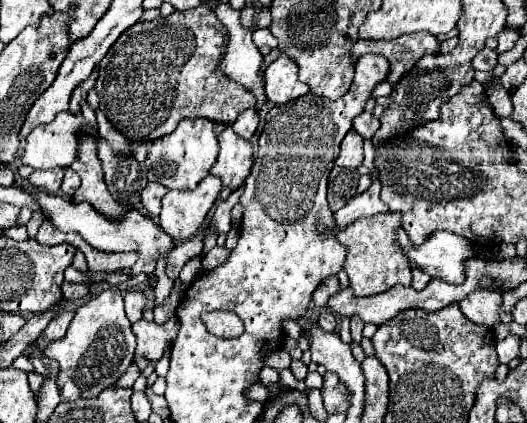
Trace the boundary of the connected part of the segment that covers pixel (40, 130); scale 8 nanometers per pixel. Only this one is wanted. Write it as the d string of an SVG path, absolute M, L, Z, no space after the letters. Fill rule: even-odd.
M62 112L54 118L54 122L50 124L40 124L38 128L34 128L30 132L30 136L26 138L26 148L22 154L22 164L38 168L38 170L48 170L48 168L56 168L56 166L70 166L76 158L78 158L78 136L90 136L90 138L98 138L96 128L92 128L82 114L72 114L72 112Z

